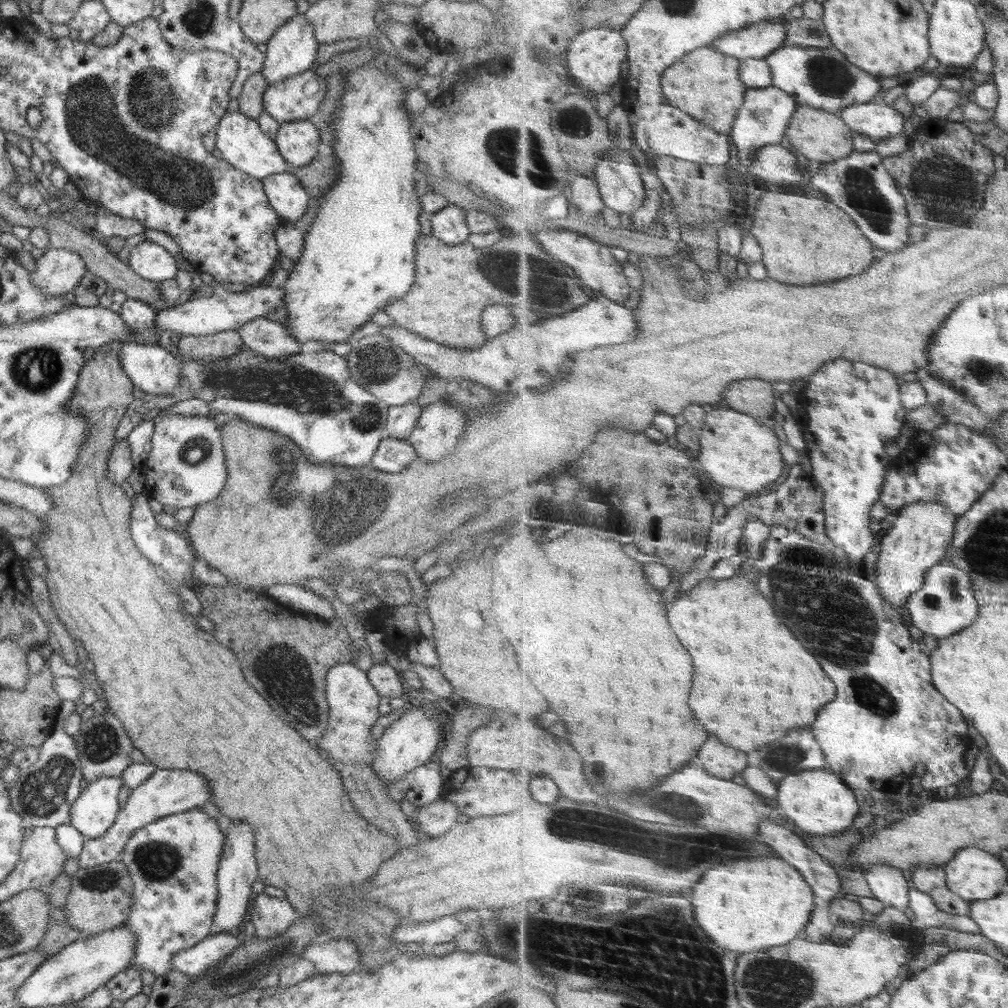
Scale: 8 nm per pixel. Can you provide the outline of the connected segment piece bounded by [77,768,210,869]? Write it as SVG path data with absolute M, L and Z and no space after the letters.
M158 768L139 787L132 789L128 800L118 811L114 824L102 836L98 838L85 837L82 853L77 859L78 864L83 869L87 869L108 862L121 861L124 844L130 840L130 836L135 830L156 822L156 819L164 818L164 816L196 808L201 809L204 804L208 804L208 800L210 800L208 786L206 786L204 778L200 778L198 774L184 772L184 770Z

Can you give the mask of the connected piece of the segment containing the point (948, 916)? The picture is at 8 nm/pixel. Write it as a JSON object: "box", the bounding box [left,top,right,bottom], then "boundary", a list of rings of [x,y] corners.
{"box":[910,887,982,934],"boundary":[[[915,887],[911,890],[910,908],[915,912],[914,928],[918,931],[932,926],[947,927],[970,934],[982,932],[980,924],[968,915],[956,915],[944,911],[928,892]]]}

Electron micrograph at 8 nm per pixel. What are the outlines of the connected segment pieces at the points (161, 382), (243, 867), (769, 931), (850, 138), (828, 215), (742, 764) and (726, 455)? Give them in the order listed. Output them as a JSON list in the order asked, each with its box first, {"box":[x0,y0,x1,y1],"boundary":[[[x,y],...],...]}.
[{"box":[120,342,181,396],"boundary":[[[126,342],[123,348],[120,348],[120,363],[124,367],[126,375],[132,380],[134,386],[138,386],[140,390],[151,396],[172,396],[181,382],[181,363],[174,357],[170,351],[164,349],[160,344],[136,344],[134,342]]]},{"box":[213,822,259,933],"boundary":[[[231,822],[231,828],[225,836],[223,852],[217,870],[218,899],[216,899],[216,914],[213,924],[218,933],[230,933],[236,929],[244,916],[248,914],[250,900],[254,893],[252,884],[259,880],[258,866],[254,857],[255,835],[250,832],[252,826],[248,822]]]},{"box":[694,858,816,952],"boundary":[[[752,858],[736,860],[715,866],[704,876],[694,892],[696,920],[708,932],[708,936],[730,950],[756,952],[772,946],[790,944],[804,934],[816,910],[816,893],[802,872],[786,860],[780,858]]]},{"box":[787,104,855,164],"boundary":[[[800,104],[795,119],[792,120],[787,138],[795,149],[809,160],[820,164],[840,162],[849,158],[855,151],[855,131],[843,120],[840,113]]]},{"box":[750,190,879,286],"boundary":[[[771,190],[754,198],[754,223],[750,234],[756,236],[764,248],[763,261],[772,278],[788,284],[810,286],[862,274],[876,262],[879,256],[874,252],[874,244],[838,206],[830,199],[824,200],[822,194],[816,196]]]},{"box":[700,736,750,780],"boundary":[[[710,736],[708,744],[700,752],[703,766],[716,776],[732,780],[750,766],[750,756],[738,748],[726,746],[718,736]]]},{"box":[697,405,787,495],"boundary":[[[718,405],[708,414],[698,435],[701,450],[697,459],[708,476],[720,485],[757,495],[775,487],[775,482],[784,476],[787,462],[780,449],[784,439],[781,430],[766,426],[751,414]]]}]

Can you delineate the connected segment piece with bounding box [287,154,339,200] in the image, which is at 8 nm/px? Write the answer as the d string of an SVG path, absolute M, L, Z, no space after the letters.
M320 154L314 158L308 165L293 167L287 169L289 174L296 177L308 194L319 197L323 200L324 195L330 191L330 187L338 181L337 159L334 154L324 156Z

